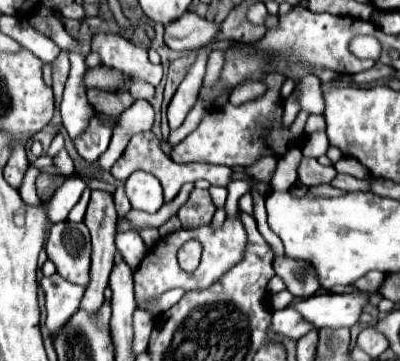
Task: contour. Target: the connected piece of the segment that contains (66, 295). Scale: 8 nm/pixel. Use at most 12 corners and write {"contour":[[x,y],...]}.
{"contour":[[59,273],[43,277],[51,335],[79,309],[85,287]]}

